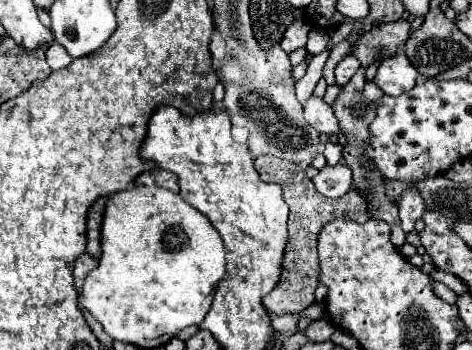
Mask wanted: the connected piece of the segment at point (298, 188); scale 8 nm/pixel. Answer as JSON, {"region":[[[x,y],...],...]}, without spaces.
{"region":[[[259,156],[255,158],[255,168],[261,176],[261,180],[271,180],[283,188],[283,200],[289,204],[289,240],[285,246],[285,256],[281,264],[281,276],[279,284],[263,296],[263,306],[269,314],[269,318],[285,316],[285,314],[297,314],[315,304],[315,288],[319,284],[317,280],[317,234],[325,222],[345,216],[357,222],[365,222],[365,198],[357,194],[357,190],[349,190],[341,198],[325,198],[317,192],[313,182],[305,176],[305,170],[299,164],[285,162],[275,156]]]}

